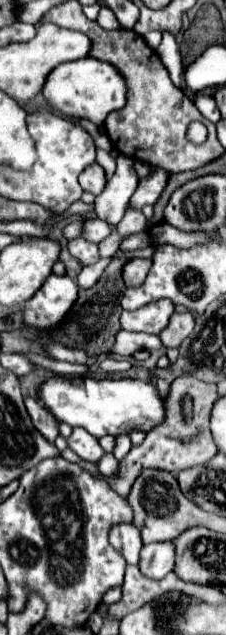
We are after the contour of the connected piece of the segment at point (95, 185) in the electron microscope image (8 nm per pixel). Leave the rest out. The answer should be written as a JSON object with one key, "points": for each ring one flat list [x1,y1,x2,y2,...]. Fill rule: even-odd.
{"points":[[97,161,91,163,91,165,87,165,87,167,81,171,81,175,79,175,79,183,81,183,81,187,83,187,85,191,89,191,89,193,93,193,93,195,99,195,99,193,103,191,105,183,107,183,103,167,101,167]]}

